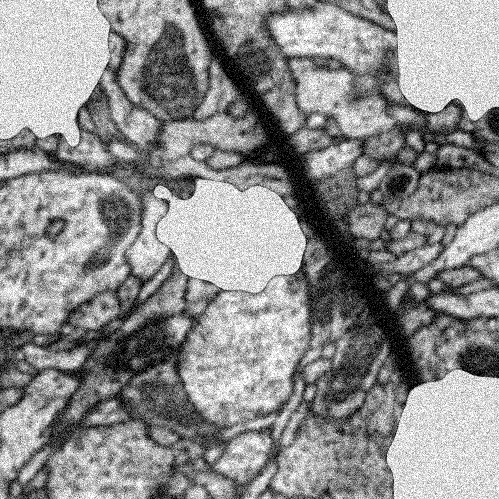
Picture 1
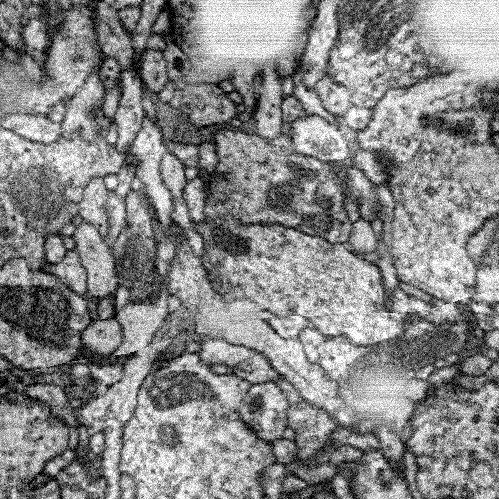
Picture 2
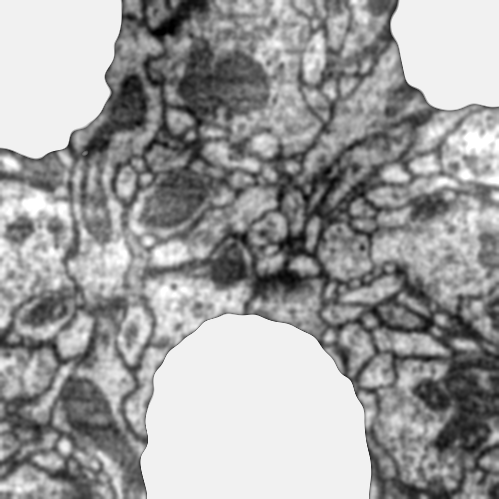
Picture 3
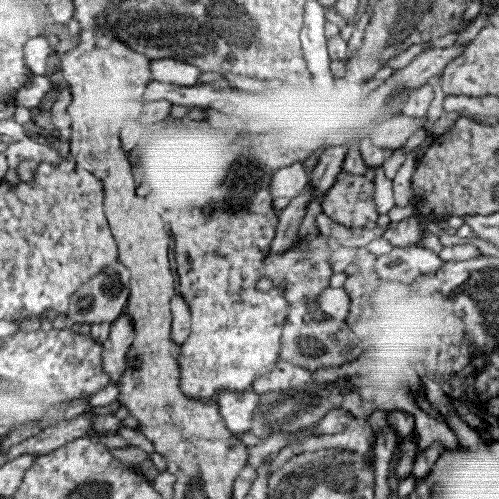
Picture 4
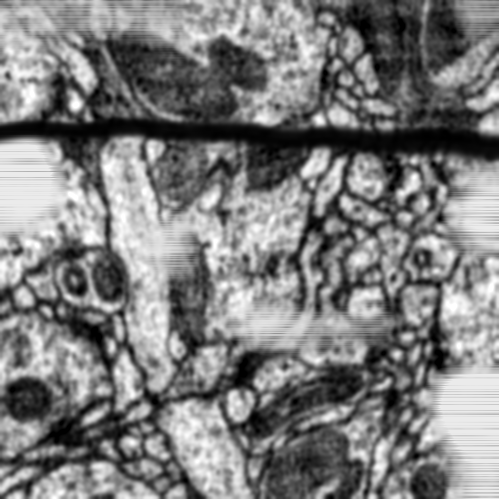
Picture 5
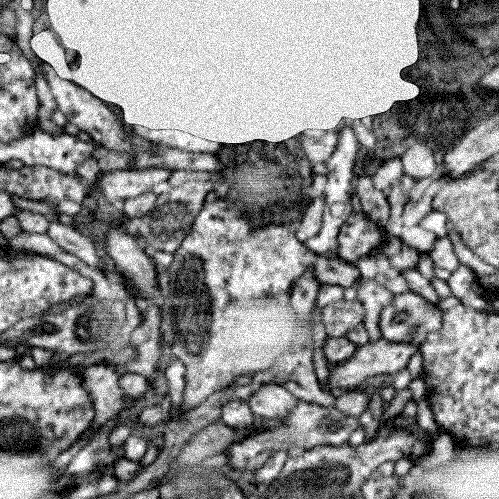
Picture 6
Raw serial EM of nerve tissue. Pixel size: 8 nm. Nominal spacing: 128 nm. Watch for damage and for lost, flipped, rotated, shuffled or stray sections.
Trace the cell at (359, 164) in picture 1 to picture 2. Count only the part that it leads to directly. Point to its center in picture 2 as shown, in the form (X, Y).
(154, 72)

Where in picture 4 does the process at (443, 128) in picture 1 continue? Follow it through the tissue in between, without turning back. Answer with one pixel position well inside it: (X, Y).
(418, 104)

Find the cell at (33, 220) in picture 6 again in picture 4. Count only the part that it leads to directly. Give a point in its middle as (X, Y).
(27, 171)

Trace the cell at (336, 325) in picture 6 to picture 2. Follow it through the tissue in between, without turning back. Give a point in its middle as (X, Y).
(269, 119)

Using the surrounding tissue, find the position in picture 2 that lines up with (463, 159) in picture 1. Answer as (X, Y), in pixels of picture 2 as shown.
(170, 4)

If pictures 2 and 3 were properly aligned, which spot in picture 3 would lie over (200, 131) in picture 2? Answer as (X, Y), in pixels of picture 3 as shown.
(326, 249)

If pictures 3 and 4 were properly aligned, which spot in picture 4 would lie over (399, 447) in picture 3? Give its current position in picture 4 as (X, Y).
(433, 366)

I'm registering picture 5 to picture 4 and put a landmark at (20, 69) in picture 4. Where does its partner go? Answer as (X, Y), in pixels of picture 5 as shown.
(51, 99)

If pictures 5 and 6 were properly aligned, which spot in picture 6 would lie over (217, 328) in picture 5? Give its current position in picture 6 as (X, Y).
(216, 351)

